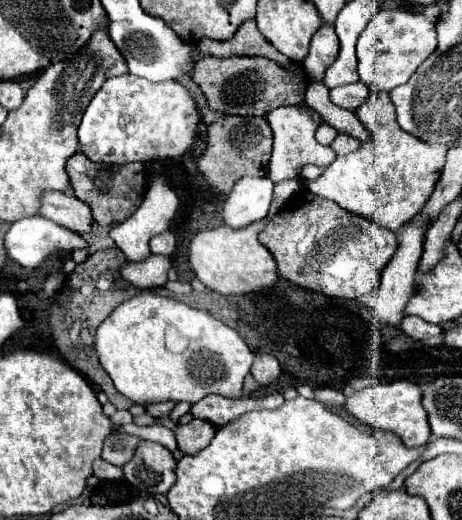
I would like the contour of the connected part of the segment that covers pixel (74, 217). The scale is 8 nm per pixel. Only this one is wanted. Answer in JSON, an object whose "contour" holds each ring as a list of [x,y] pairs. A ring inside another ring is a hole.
{"contour":[[[42,192],[42,206],[38,210],[40,216],[72,230],[72,232],[90,232],[92,214],[90,208],[72,194],[66,192]]]}

